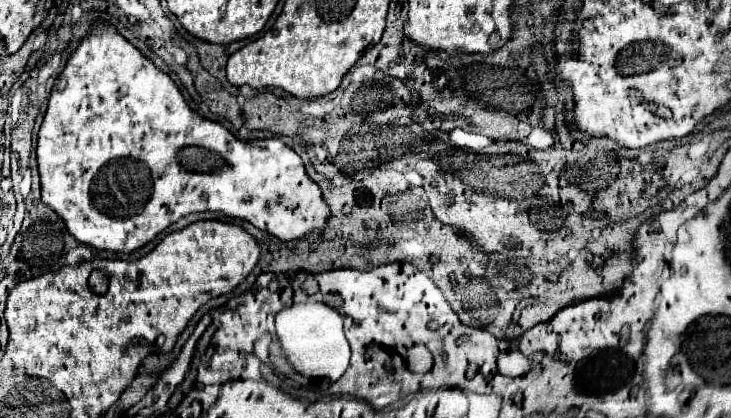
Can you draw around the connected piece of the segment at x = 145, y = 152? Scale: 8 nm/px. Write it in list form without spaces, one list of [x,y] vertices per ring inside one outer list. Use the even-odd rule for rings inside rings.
[[[98,23],[94,27],[94,31],[78,45],[78,49],[68,59],[62,75],[56,79],[52,95],[50,95],[48,111],[44,115],[44,121],[42,121],[42,127],[40,127],[40,133],[38,133],[38,149],[36,149],[36,153],[38,153],[38,169],[40,169],[40,181],[42,181],[42,201],[46,205],[50,205],[64,219],[70,235],[76,237],[80,243],[84,243],[88,247],[112,251],[112,253],[132,253],[132,251],[144,247],[146,243],[150,243],[158,233],[168,229],[180,217],[184,217],[188,213],[198,213],[198,211],[220,211],[224,215],[244,219],[244,221],[256,225],[258,229],[276,235],[282,241],[298,241],[298,239],[302,239],[304,235],[308,235],[312,231],[320,233],[326,227],[326,221],[330,219],[330,207],[324,203],[320,185],[314,183],[308,177],[308,173],[304,169],[304,161],[300,159],[300,155],[294,149],[290,149],[280,139],[260,139],[260,141],[248,141],[246,143],[246,141],[236,139],[220,123],[202,119],[200,115],[196,115],[186,105],[184,97],[180,95],[180,89],[176,87],[176,83],[164,71],[160,71],[134,45],[130,45],[114,27],[102,25],[102,23]],[[184,147],[208,147],[208,149],[216,151],[222,159],[226,159],[226,167],[214,169],[214,171],[206,171],[206,173],[202,173],[198,169],[192,169],[192,167],[184,167],[180,163],[180,151]]]

